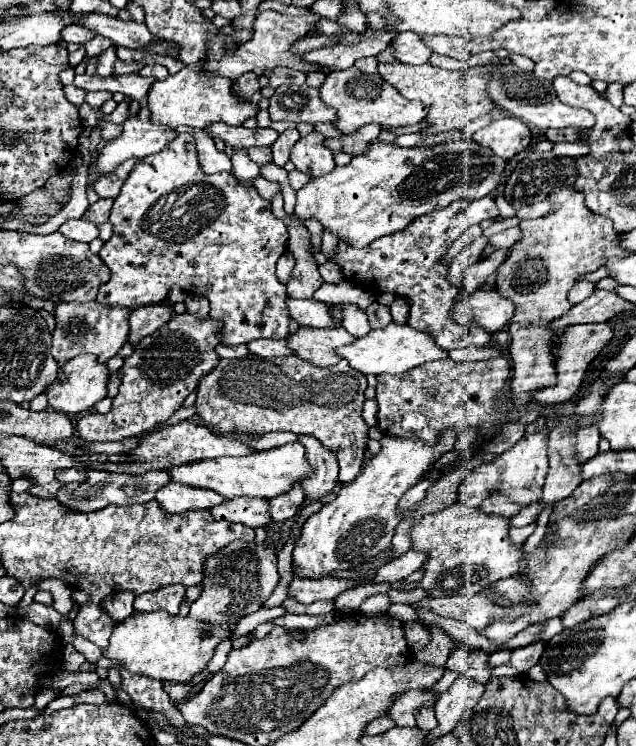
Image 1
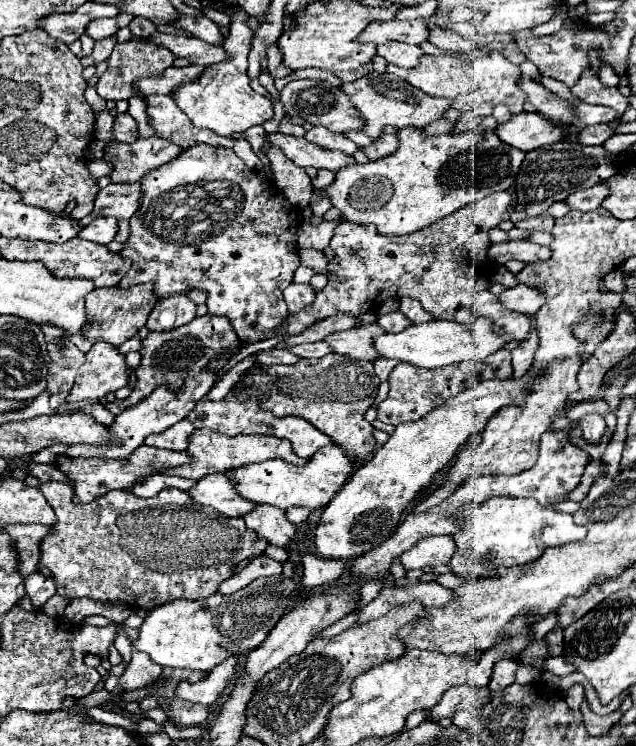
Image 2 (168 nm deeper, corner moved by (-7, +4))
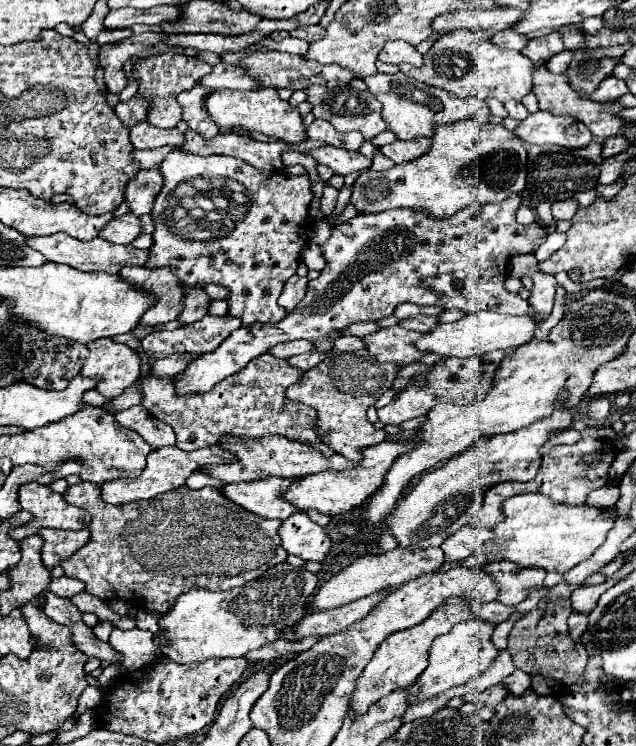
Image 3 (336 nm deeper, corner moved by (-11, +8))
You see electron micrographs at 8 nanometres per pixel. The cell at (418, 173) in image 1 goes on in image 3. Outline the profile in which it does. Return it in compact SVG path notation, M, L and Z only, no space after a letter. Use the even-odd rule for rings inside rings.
M460 120L454 124L438 124L430 138L430 150L410 162L396 164L388 170L364 170L352 184L352 204L360 214L376 214L390 208L410 208L428 212L432 218L450 218L470 204L488 204L504 200L512 192L522 192L526 184L526 148L502 124L478 124L476 120Z

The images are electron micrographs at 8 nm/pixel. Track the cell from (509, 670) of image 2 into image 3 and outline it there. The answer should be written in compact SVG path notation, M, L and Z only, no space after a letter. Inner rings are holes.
M514 670L508 678L502 680L504 686L508 686L508 690L512 694L522 694L526 690L530 690L530 674L522 672L522 670Z

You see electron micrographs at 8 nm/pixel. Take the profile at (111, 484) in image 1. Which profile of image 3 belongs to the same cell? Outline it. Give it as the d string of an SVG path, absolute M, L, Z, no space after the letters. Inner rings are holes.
M194 472L188 480L186 480L186 486L188 488L202 488L202 486L212 486L212 488L220 488L220 484L222 482L218 482L218 480L212 480L210 476L206 476L206 474L200 474L200 472Z

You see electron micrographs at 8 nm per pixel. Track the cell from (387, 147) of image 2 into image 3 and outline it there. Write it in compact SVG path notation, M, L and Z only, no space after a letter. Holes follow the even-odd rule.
M414 138L414 140L396 140L394 144L382 146L380 152L390 158L394 164L402 164L408 160L414 160L416 156L422 156L424 152L428 152L430 148L430 140L428 138Z

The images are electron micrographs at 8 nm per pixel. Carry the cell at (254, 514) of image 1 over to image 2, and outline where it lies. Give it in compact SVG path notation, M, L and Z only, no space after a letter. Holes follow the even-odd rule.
M258 504L250 514L244 516L248 528L256 530L270 544L292 550L296 542L296 526L286 518L286 512L280 508L272 508L268 504Z

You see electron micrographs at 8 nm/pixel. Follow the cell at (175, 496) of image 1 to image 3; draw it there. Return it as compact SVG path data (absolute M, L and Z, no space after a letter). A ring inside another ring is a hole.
M268 476L268 478L258 478L250 482L232 482L220 488L220 492L234 502L236 506L254 512L256 516L262 518L278 518L284 520L288 514L292 514L296 508L288 504L286 500L280 498L280 492L288 488L290 480Z

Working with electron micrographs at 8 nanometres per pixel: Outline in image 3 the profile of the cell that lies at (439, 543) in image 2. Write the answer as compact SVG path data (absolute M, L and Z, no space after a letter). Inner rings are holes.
M462 526L454 536L448 536L442 542L442 552L446 562L458 562L476 552L480 544L492 540L492 532L488 528L474 528L474 526Z

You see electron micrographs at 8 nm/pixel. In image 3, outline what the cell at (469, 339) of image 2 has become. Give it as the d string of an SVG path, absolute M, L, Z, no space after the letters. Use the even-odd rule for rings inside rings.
M474 312L464 314L460 320L452 324L438 324L432 332L426 332L422 338L414 342L414 348L420 352L430 352L438 356L456 356L456 358L470 358L482 356L492 350L508 350L528 342L534 336L536 322L530 316L510 316L498 312Z

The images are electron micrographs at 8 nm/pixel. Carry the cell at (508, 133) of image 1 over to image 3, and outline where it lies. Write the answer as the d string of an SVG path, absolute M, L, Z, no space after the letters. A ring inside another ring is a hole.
M542 110L528 114L514 130L514 136L526 144L558 144L566 148L582 148L592 140L592 132L582 122Z

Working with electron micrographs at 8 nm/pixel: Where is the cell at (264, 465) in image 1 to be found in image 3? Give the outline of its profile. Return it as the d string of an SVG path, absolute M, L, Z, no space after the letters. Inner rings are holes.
M380 442L380 444L368 446L360 452L358 466L348 468L348 470L326 470L326 472L318 472L318 474L310 474L310 476L292 480L292 486L282 494L282 498L298 510L316 508L328 516L346 514L352 508L364 504L366 498L372 492L376 492L376 488L380 488L384 472L392 466L392 460L396 460L396 456L400 456L402 452L406 452L412 446L414 446L412 442Z

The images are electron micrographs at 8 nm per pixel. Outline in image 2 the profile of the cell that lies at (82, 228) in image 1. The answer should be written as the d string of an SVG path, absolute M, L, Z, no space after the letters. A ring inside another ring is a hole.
M98 218L90 226L82 228L80 238L96 242L96 244L110 244L118 234L118 220L116 218Z

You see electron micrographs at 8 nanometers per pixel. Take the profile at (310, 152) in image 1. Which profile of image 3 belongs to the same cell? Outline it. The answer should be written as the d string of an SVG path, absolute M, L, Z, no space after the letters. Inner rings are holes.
M314 120L308 126L306 134L308 134L310 140L322 140L330 146L350 150L350 152L356 152L364 144L364 138L360 136L360 132L348 132L348 134L336 132L336 128L332 128L332 124L328 124L324 120ZM350 142L354 142L354 144L350 144Z

